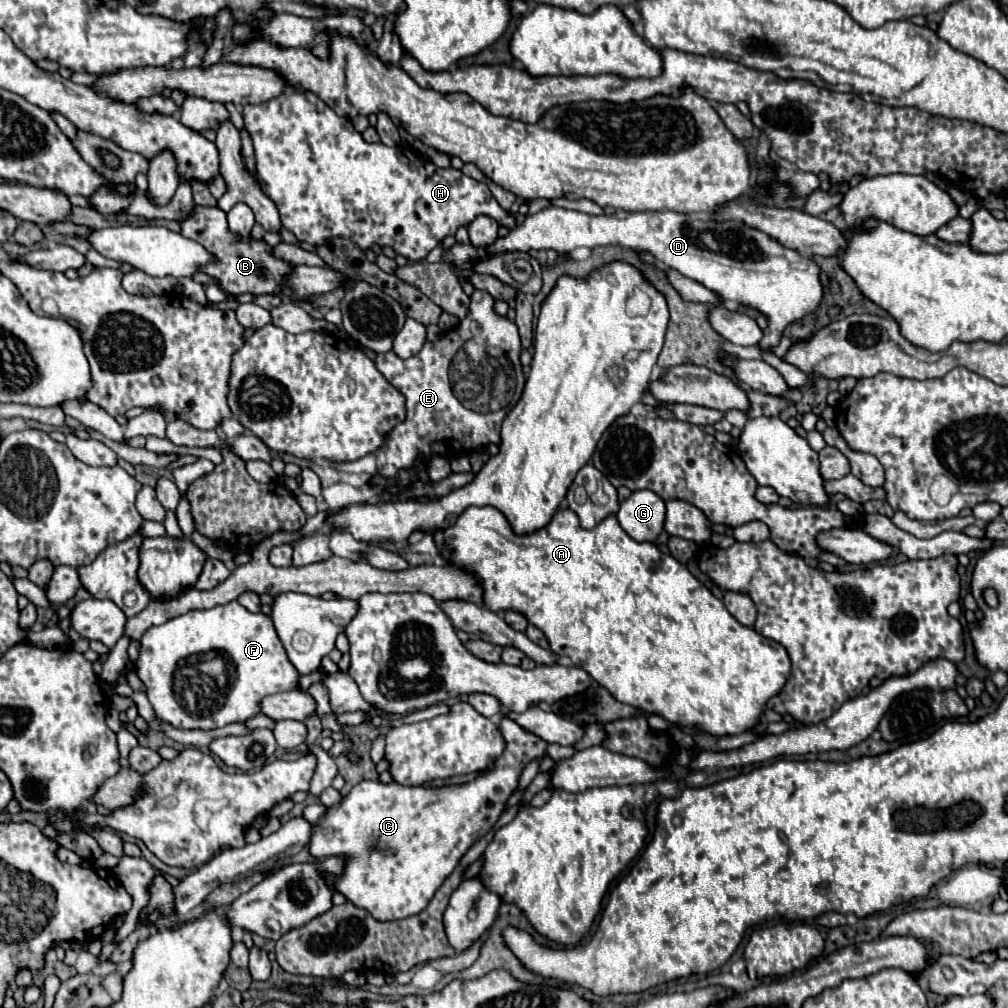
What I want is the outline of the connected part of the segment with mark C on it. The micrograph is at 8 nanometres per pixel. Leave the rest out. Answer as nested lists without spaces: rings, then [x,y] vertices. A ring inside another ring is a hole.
[[[503,717],[499,727],[507,741],[503,755],[493,763],[487,775],[481,775],[467,785],[423,789],[423,787],[405,787],[399,783],[383,785],[381,781],[361,781],[351,789],[351,793],[339,805],[327,809],[325,819],[321,819],[315,825],[309,847],[311,847],[311,855],[317,857],[317,861],[329,855],[341,855],[341,853],[347,855],[347,865],[343,869],[343,875],[335,881],[337,891],[341,891],[353,905],[367,909],[379,921],[405,919],[409,915],[421,913],[427,907],[439,885],[459,865],[463,853],[495,825],[495,821],[503,813],[505,801],[511,797],[513,789],[517,787],[517,779],[523,767],[531,759],[545,755],[547,743],[537,735],[527,733],[515,721]]]

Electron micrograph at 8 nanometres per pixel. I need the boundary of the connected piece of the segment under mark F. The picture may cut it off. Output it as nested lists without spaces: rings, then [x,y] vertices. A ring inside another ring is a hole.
[[[237,601],[205,611],[189,611],[145,631],[135,673],[147,689],[157,719],[179,729],[217,729],[227,723],[247,721],[261,713],[259,703],[263,697],[301,689],[299,673],[285,655],[273,619],[265,613],[251,613]],[[209,651],[225,657],[227,687],[223,689],[217,689],[205,673],[189,663],[191,657],[199,659]],[[177,667],[179,673],[175,673]]]

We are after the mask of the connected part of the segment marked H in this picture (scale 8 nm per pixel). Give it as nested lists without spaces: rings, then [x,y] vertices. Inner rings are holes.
[[[289,89],[285,95],[267,103],[245,105],[242,115],[245,128],[253,137],[257,177],[263,179],[263,193],[279,209],[283,227],[299,241],[317,245],[331,237],[343,237],[353,239],[363,251],[379,245],[391,247],[409,261],[423,261],[447,235],[455,235],[459,225],[467,227],[479,215],[487,215],[507,229],[517,227],[517,219],[489,195],[487,185],[453,167],[439,169],[429,159],[403,149],[403,145],[387,147],[383,143],[367,143],[349,119],[339,117],[311,91]]]

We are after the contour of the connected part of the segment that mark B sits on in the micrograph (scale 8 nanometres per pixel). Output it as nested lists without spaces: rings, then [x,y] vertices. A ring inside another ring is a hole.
[[[195,207],[193,215],[181,223],[181,233],[197,243],[201,243],[209,253],[213,253],[217,259],[213,263],[207,263],[201,271],[205,271],[207,275],[219,279],[221,289],[233,295],[241,295],[241,293],[255,293],[255,295],[263,295],[263,293],[279,293],[283,291],[281,283],[283,283],[283,275],[291,269],[289,263],[273,257],[271,247],[265,241],[251,241],[249,237],[241,237],[241,235],[233,235],[227,227],[227,215],[217,209],[217,207]]]

